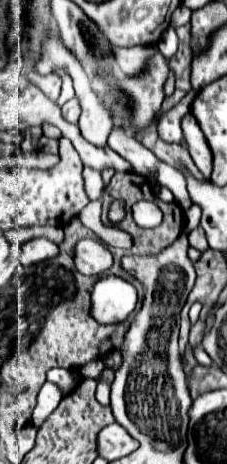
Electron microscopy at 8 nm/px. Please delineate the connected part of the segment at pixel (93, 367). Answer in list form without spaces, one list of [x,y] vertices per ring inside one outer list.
[[[92,360],[92,362],[88,362],[88,364],[82,366],[82,376],[84,378],[98,378],[100,372],[102,372],[102,368],[104,368],[102,360]]]

